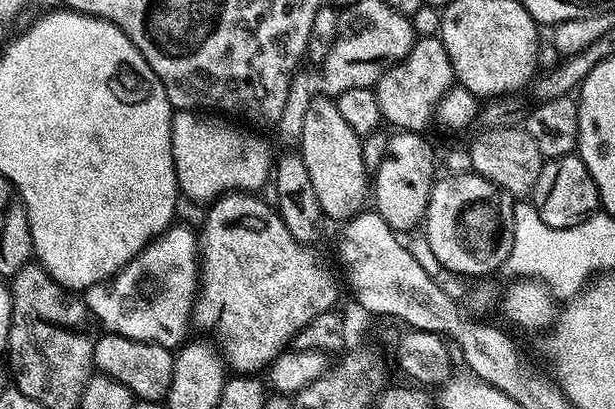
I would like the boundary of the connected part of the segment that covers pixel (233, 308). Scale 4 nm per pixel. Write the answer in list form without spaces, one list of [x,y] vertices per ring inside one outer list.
[[[231,192],[223,194],[221,198],[217,199],[209,207],[210,210],[206,214],[206,223],[200,229],[200,280],[204,285],[204,298],[210,302],[215,302],[216,305],[222,306],[222,311],[218,314],[218,326],[222,330],[222,334],[226,337],[226,348],[224,347],[224,356],[228,361],[228,366],[231,371],[239,370],[239,375],[250,376],[253,370],[269,367],[270,363],[283,353],[293,343],[295,335],[300,332],[310,321],[315,320],[316,317],[322,313],[328,313],[335,309],[334,301],[338,298],[338,282],[334,279],[332,271],[326,267],[326,262],[317,254],[313,245],[304,245],[298,243],[288,232],[285,227],[284,220],[281,218],[277,209],[273,205],[270,206],[264,199],[258,198],[257,193],[254,192]]]

